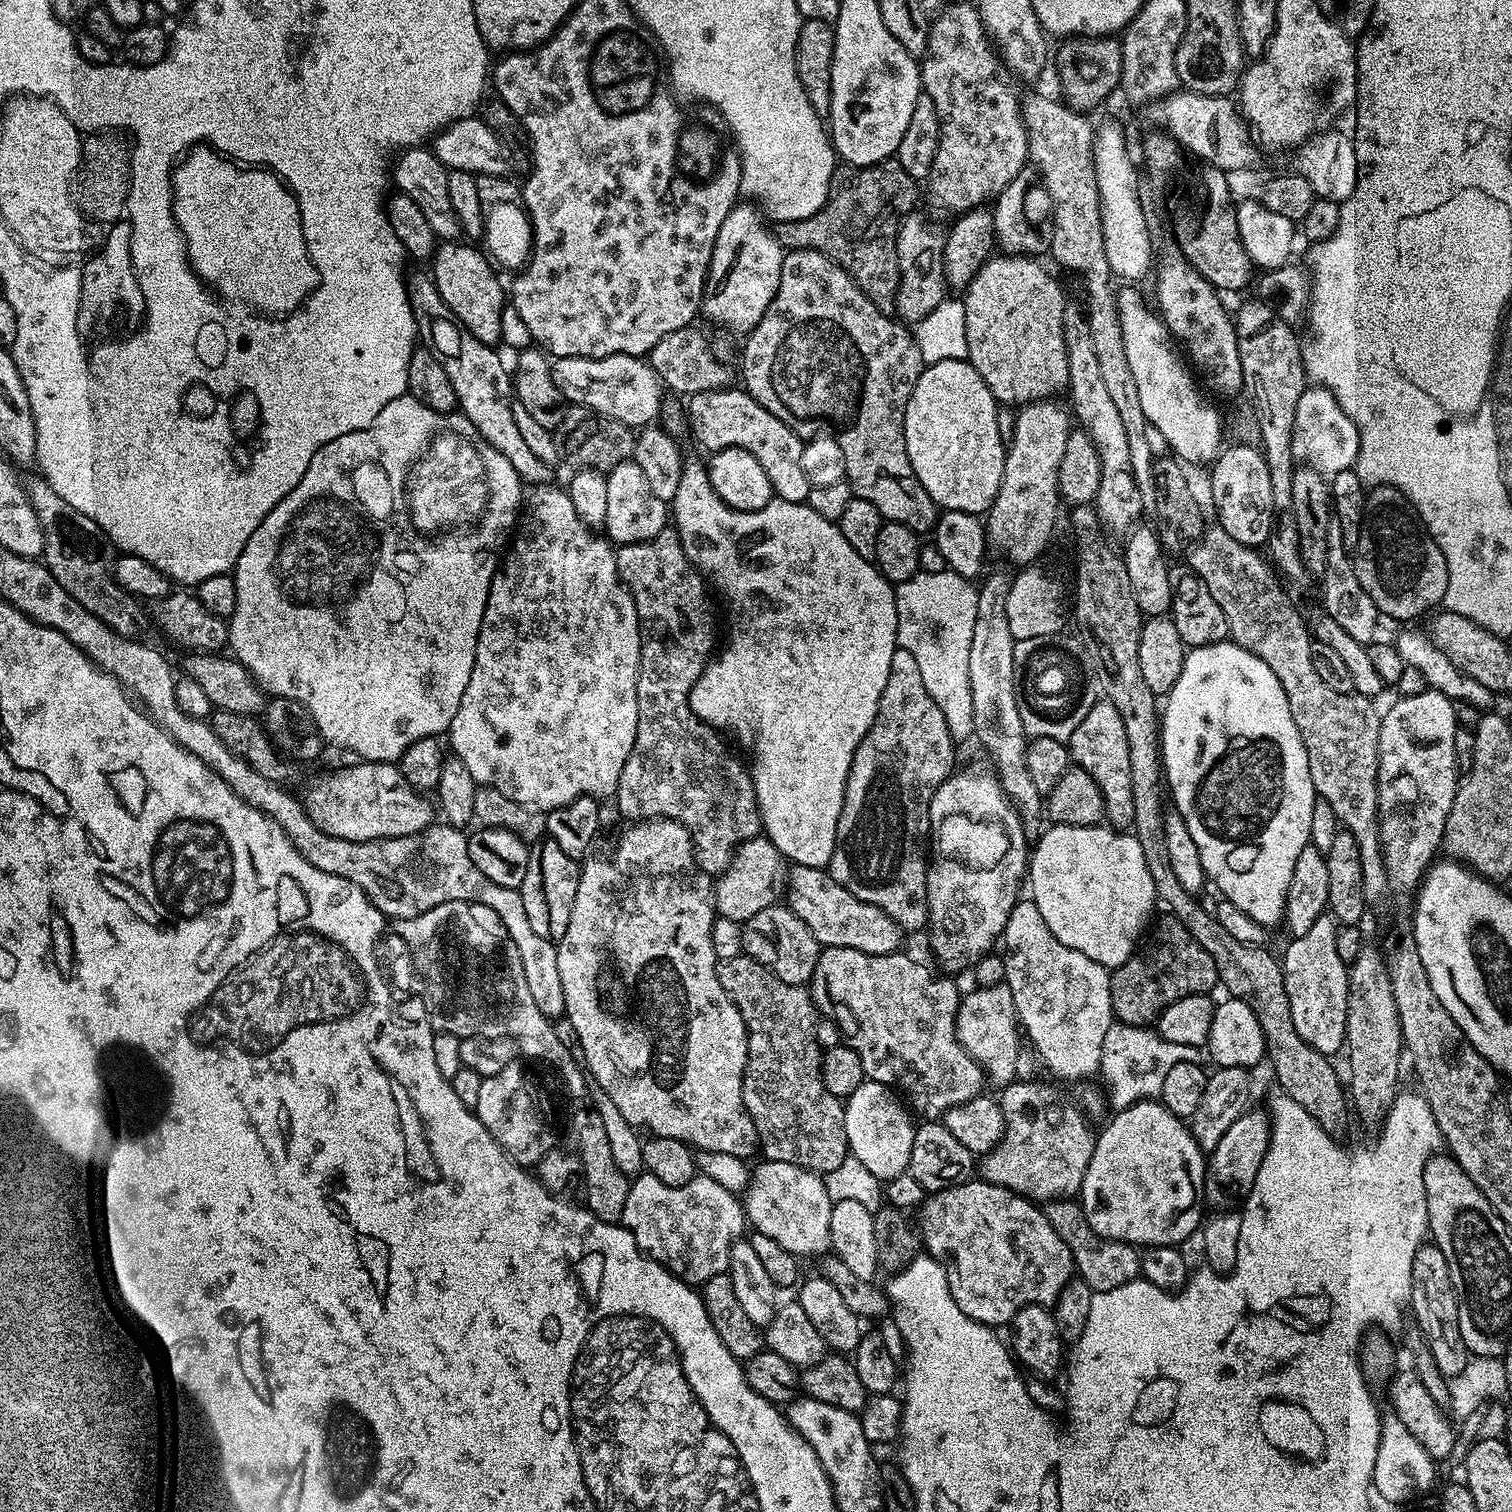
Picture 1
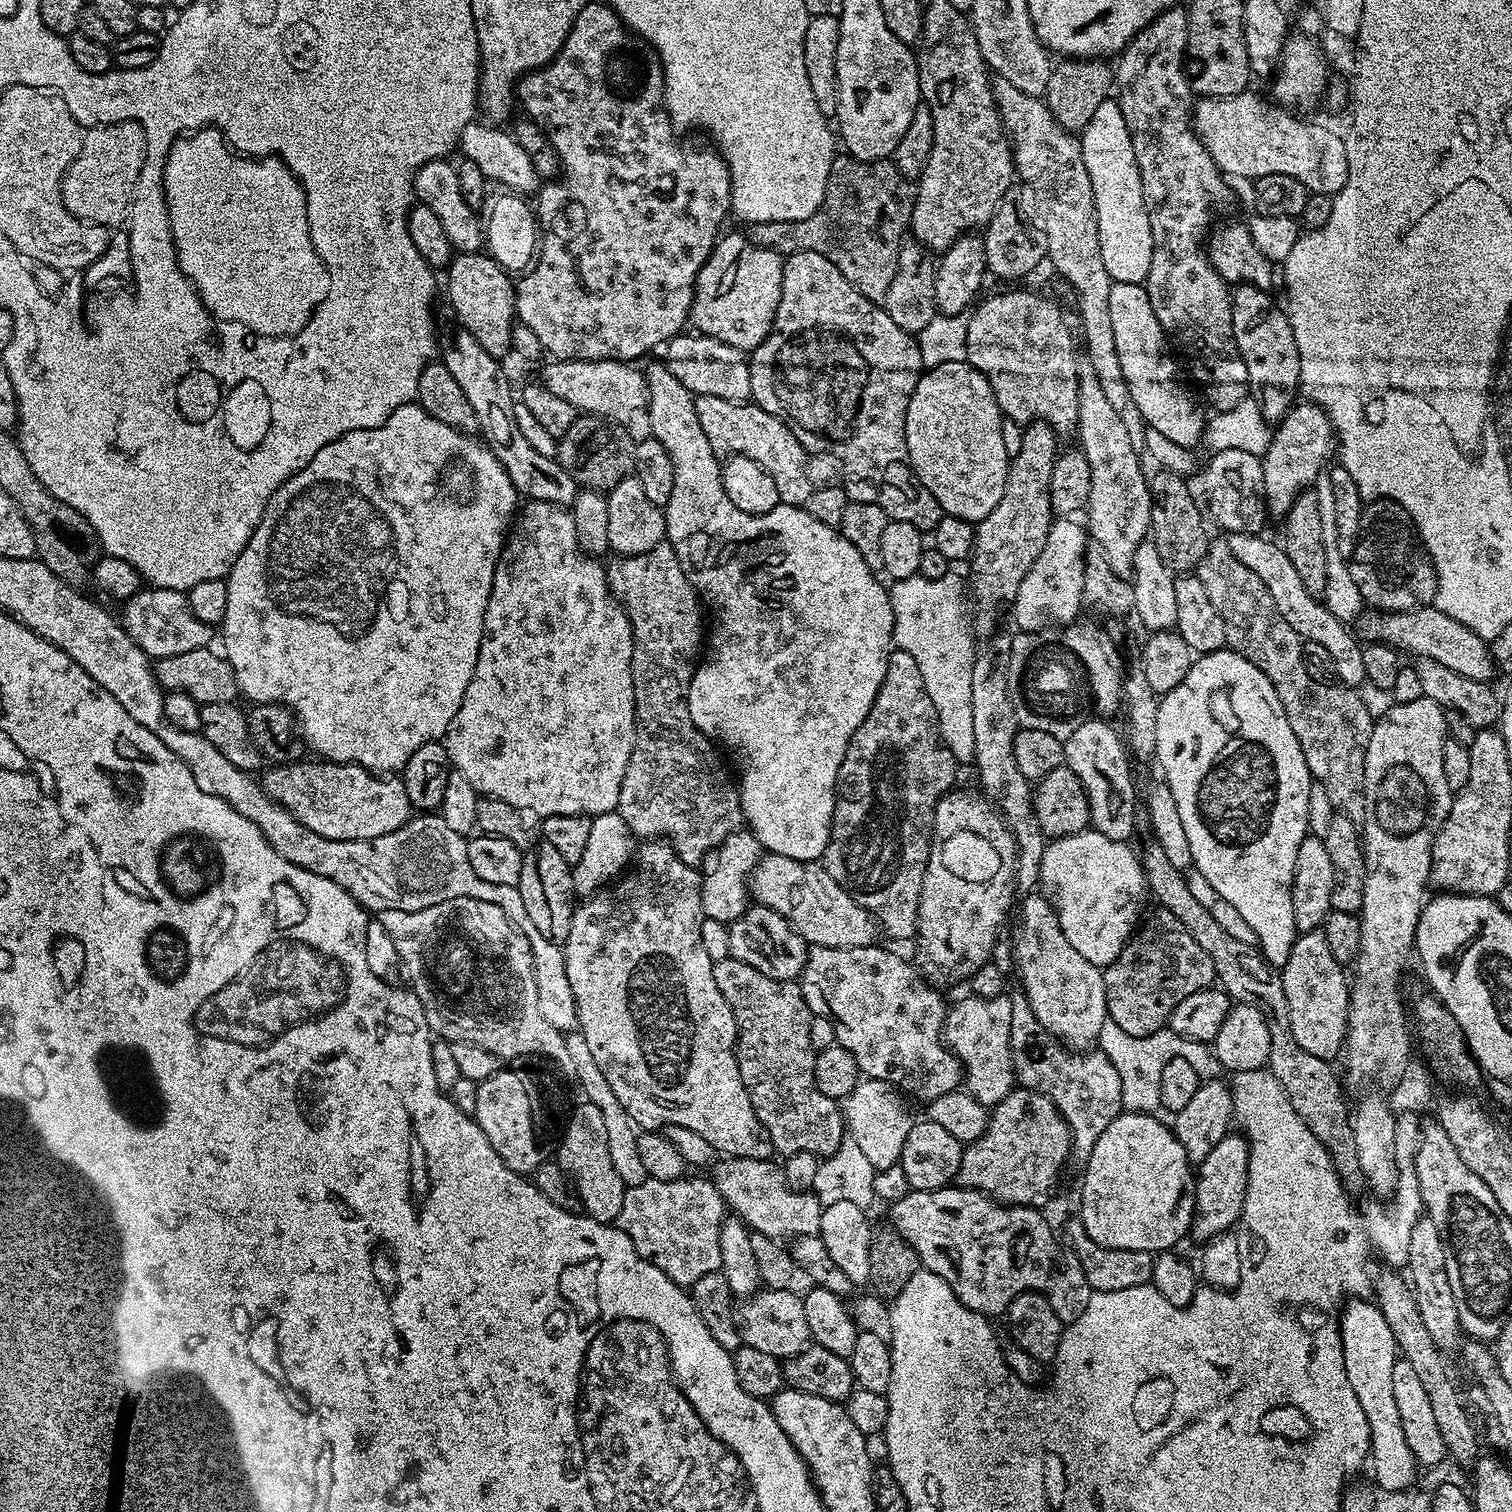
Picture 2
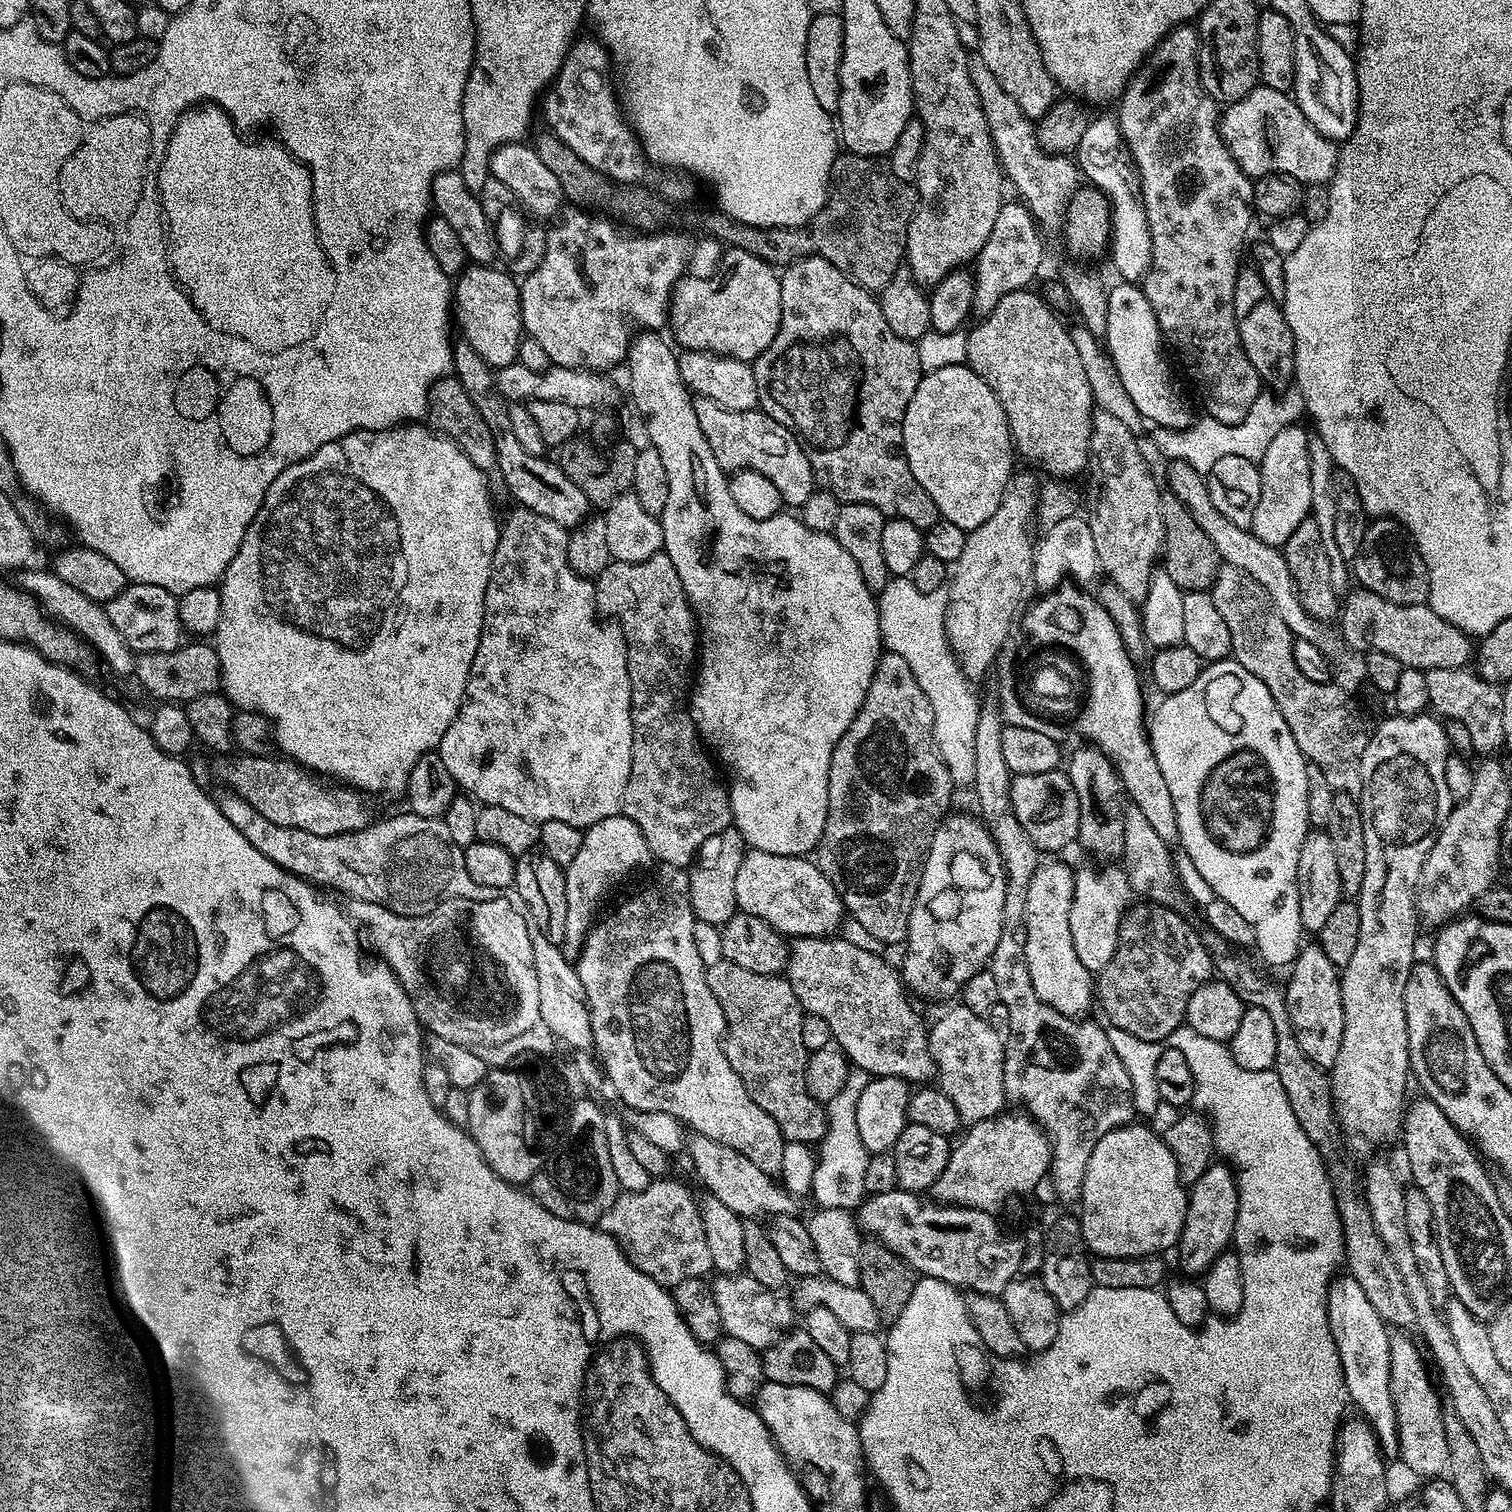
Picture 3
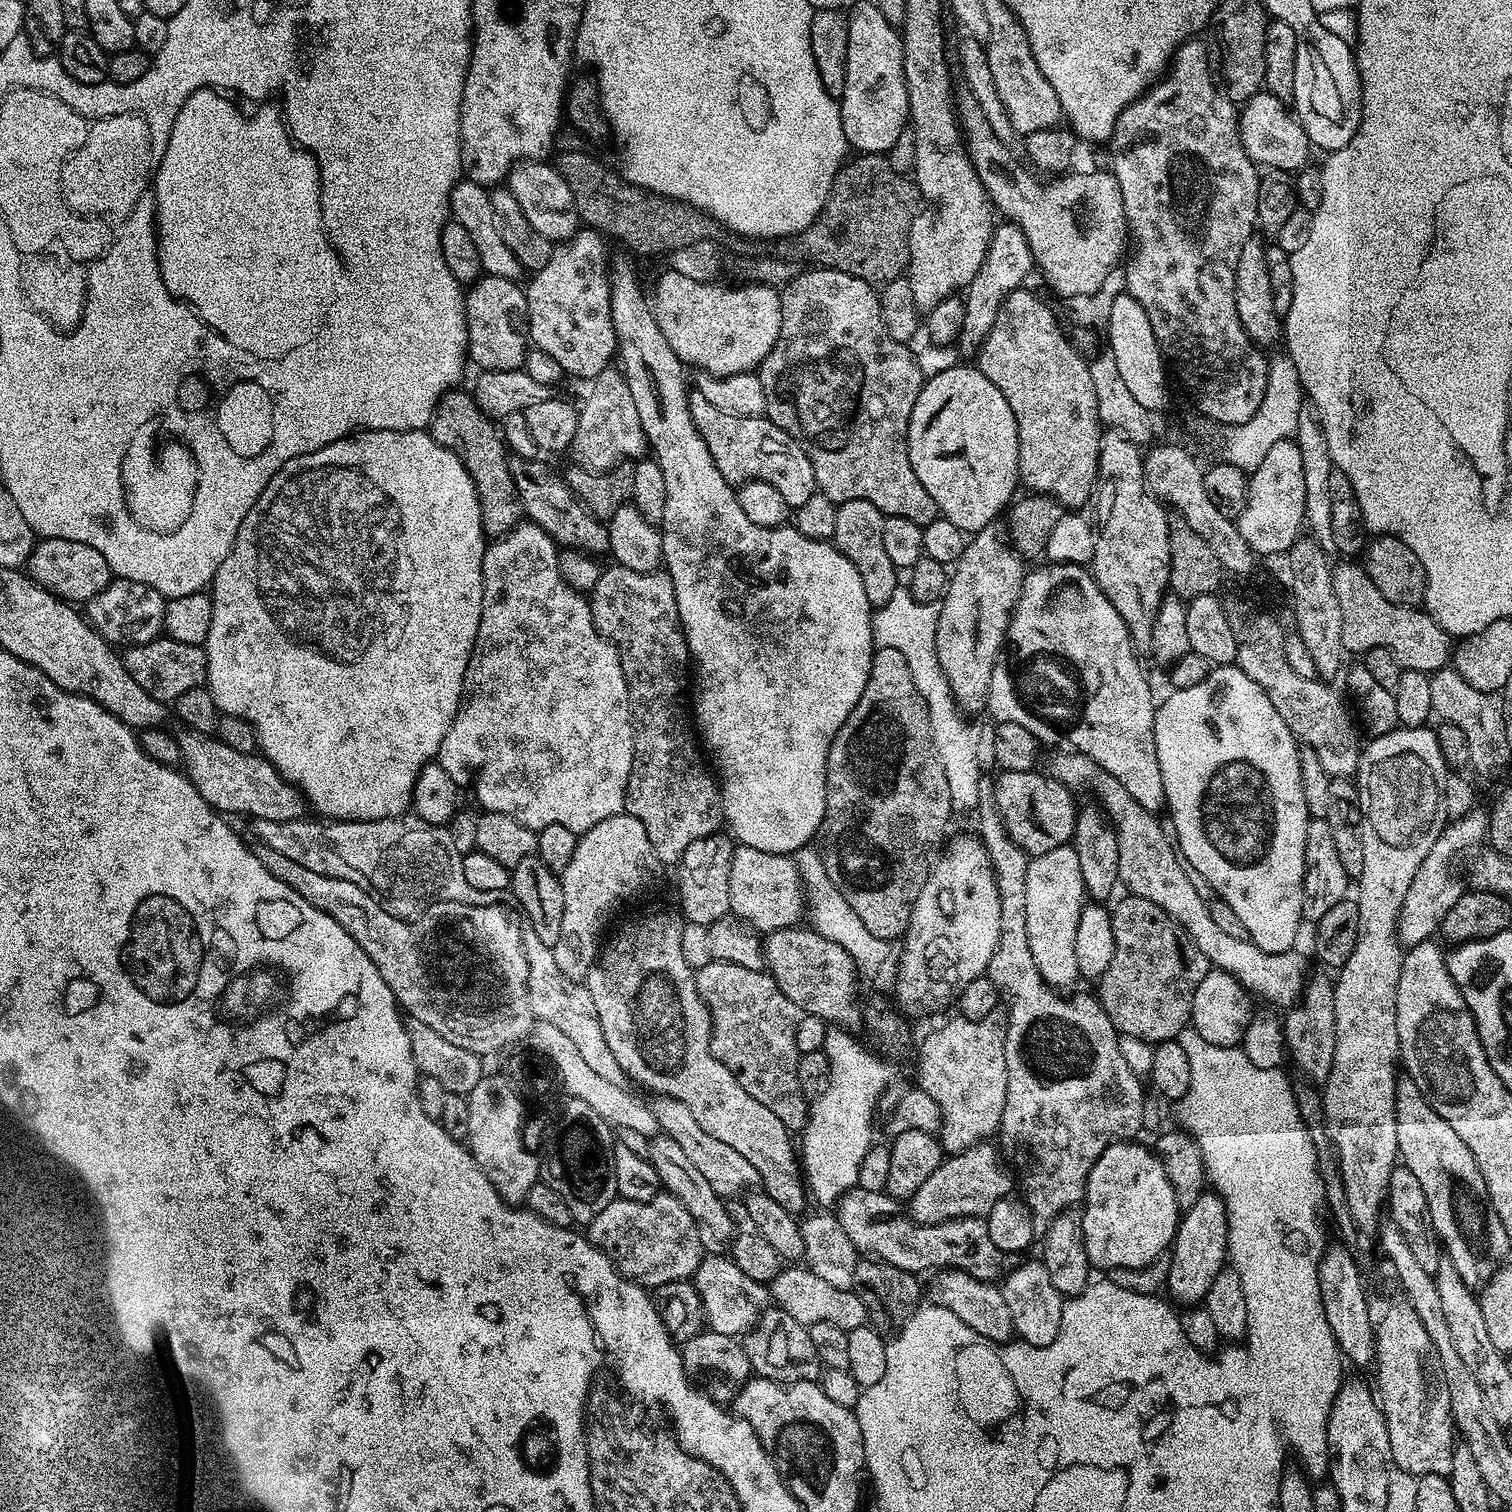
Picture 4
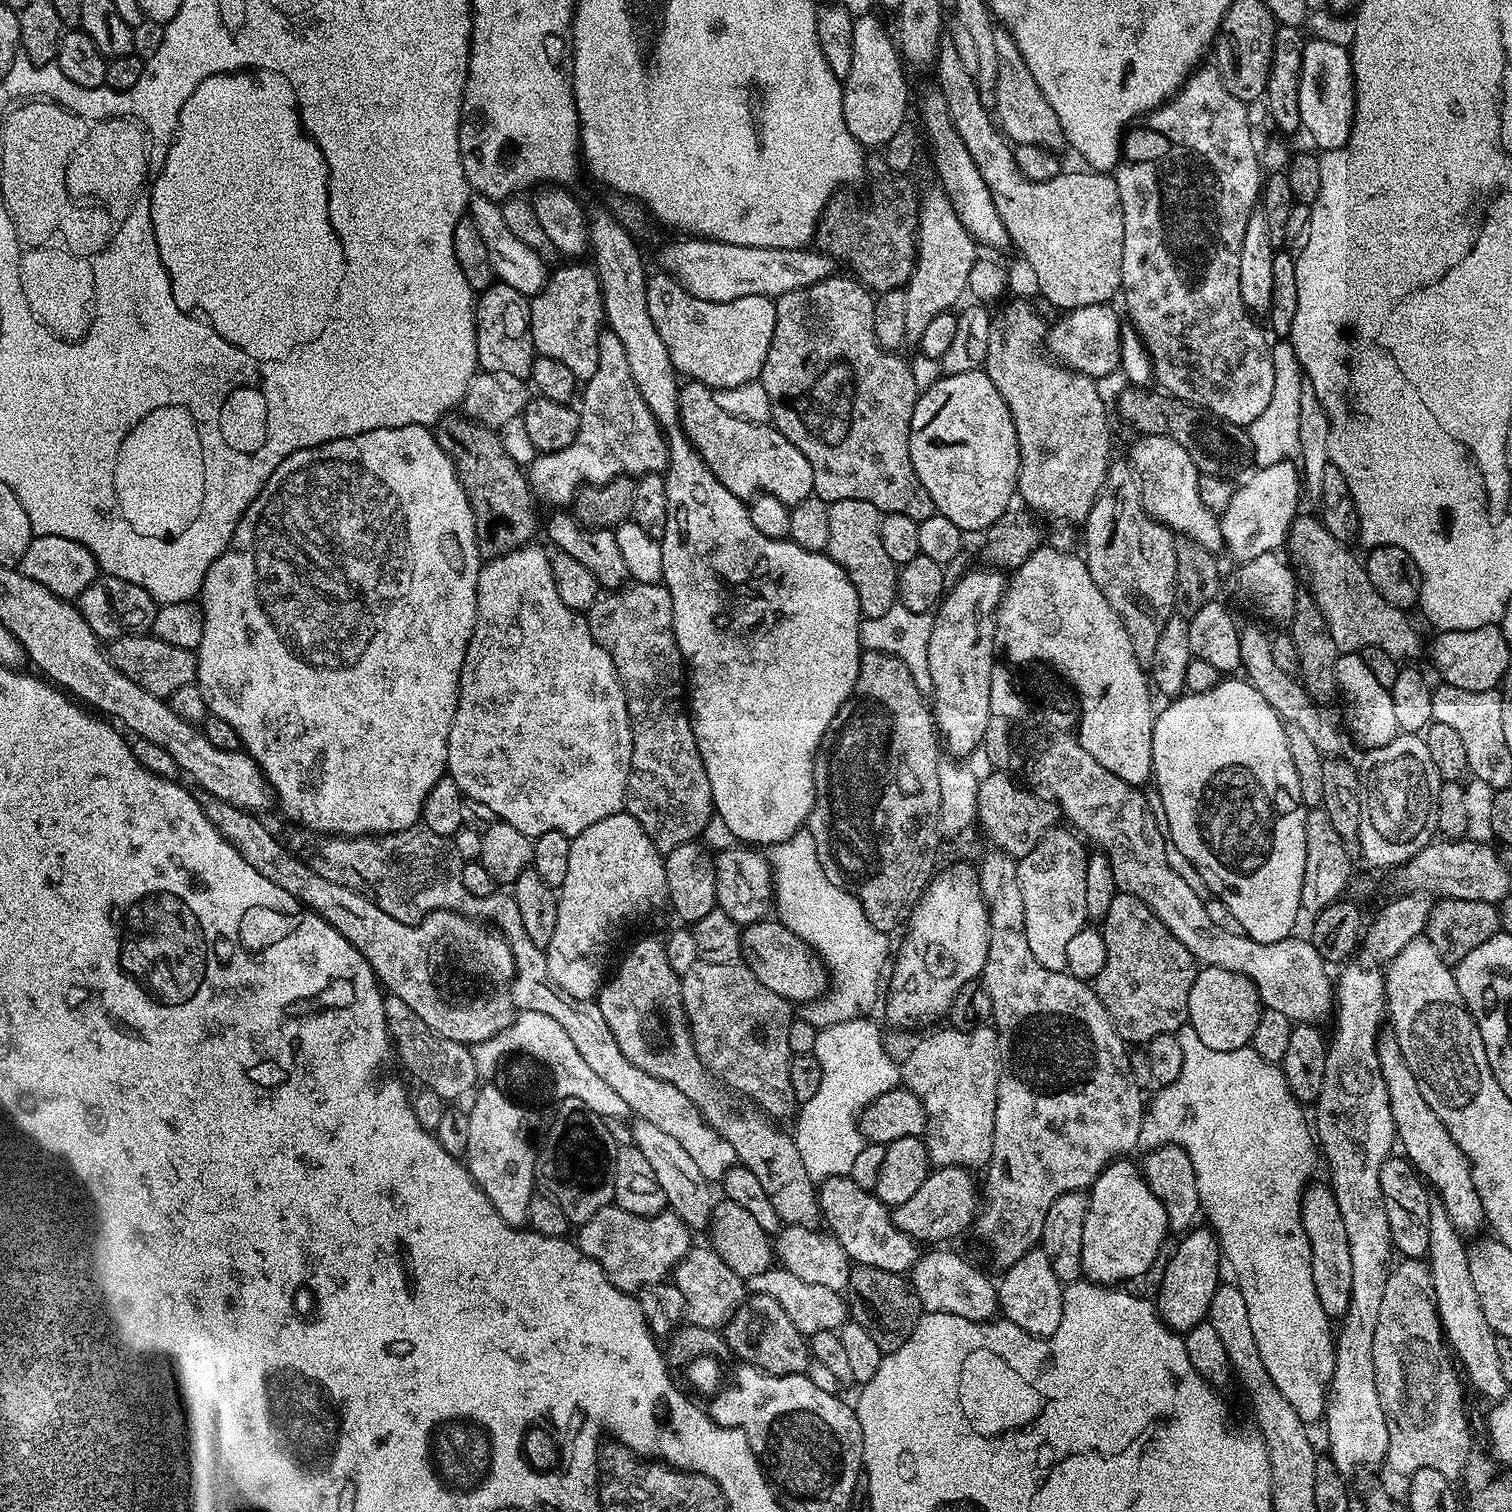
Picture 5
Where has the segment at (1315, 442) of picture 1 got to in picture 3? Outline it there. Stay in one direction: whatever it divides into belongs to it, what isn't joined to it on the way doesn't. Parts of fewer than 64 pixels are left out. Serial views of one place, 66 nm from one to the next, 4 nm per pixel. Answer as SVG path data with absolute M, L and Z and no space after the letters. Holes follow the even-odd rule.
M1299 423L1289 425L1278 431L1266 448L1265 456L1258 461L1262 478L1262 494L1258 510L1254 510L1251 532L1262 542L1280 548L1290 534L1294 534L1298 522L1302 522L1311 513L1310 490L1310 454L1308 441L1310 432L1300 428Z

